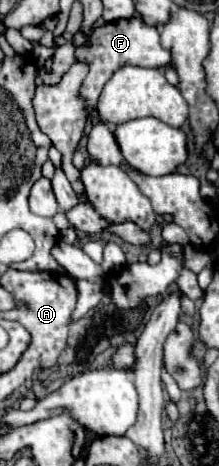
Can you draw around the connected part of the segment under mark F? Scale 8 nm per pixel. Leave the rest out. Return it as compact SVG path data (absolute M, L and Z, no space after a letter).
M141 17L121 19L113 23L105 23L93 31L93 45L89 45L89 75L85 77L85 85L81 87L81 97L89 101L89 113L95 109L97 99L101 95L103 85L107 79L123 65L137 65L137 67L169 67L171 53L161 47L159 31L155 25L143 23Z

